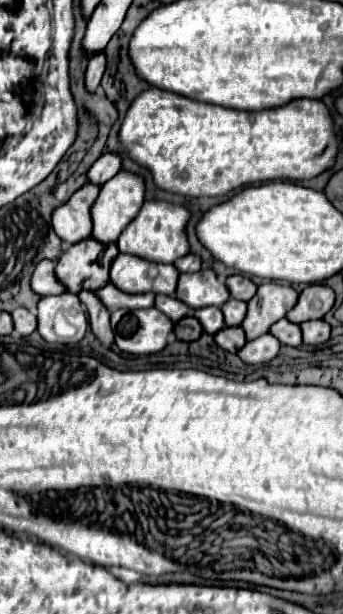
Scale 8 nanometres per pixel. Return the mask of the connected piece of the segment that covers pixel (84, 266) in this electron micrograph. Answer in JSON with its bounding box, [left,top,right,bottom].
[56,239,118,293]

